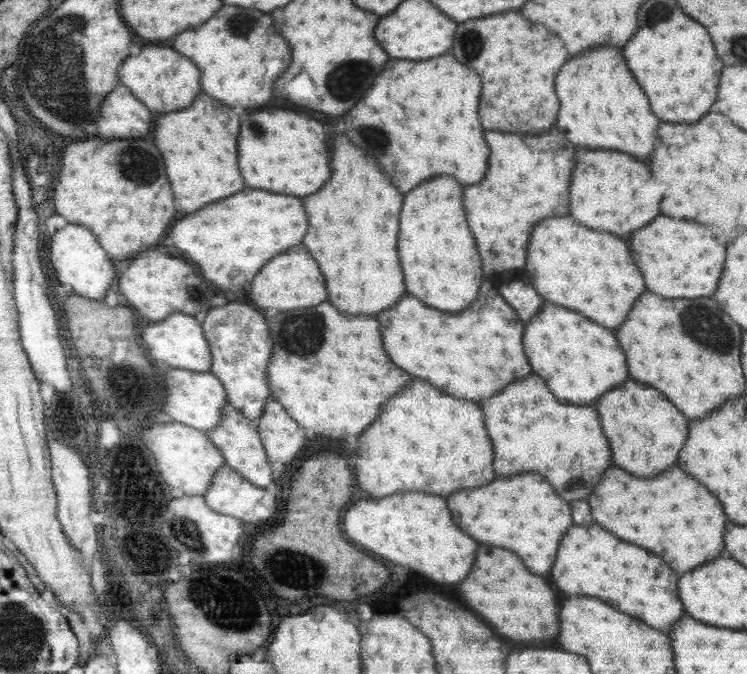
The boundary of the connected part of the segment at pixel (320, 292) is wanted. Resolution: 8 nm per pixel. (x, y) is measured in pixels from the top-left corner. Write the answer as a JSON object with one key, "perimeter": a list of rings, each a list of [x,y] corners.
{"perimeter":[[[298,244],[298,248],[290,248],[290,252],[284,252],[282,256],[276,256],[262,268],[258,274],[258,280],[252,284],[250,300],[260,308],[278,308],[278,310],[292,310],[294,308],[306,308],[320,304],[328,298],[328,290],[324,284],[324,276],[316,264],[316,260],[308,254],[308,250]]]}

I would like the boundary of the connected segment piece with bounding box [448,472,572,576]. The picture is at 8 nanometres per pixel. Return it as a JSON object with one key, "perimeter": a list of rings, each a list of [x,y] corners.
{"perimeter":[[[536,472],[508,478],[500,476],[498,480],[482,488],[462,490],[460,494],[454,492],[454,496],[448,496],[448,500],[450,512],[454,512],[454,520],[458,520],[460,516],[462,532],[470,532],[470,536],[474,536],[474,540],[482,544],[492,544],[518,552],[518,556],[526,560],[526,566],[534,568],[538,576],[550,572],[556,560],[560,538],[572,526],[568,502],[556,496],[554,488],[546,482],[546,478]]]}

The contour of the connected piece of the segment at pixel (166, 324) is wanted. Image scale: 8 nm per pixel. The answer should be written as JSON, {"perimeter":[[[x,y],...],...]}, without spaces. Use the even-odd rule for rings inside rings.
{"perimeter":[[[177,312],[166,316],[165,319],[148,324],[142,330],[142,340],[146,343],[146,350],[154,360],[162,360],[172,368],[194,372],[208,372],[212,370],[211,349],[205,337],[202,324],[192,315]]]}

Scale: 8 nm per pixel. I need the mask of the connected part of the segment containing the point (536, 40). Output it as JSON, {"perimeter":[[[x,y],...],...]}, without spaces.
{"perimeter":[[[518,10],[500,12],[498,16],[486,16],[482,20],[468,20],[462,24],[462,28],[458,28],[458,40],[454,40],[452,54],[458,56],[462,64],[466,62],[468,68],[482,72],[482,80],[486,80],[486,92],[482,92],[482,124],[486,124],[486,130],[538,132],[556,122],[560,102],[554,94],[554,76],[566,64],[568,52],[564,42],[546,30],[544,24],[524,20]]]}

